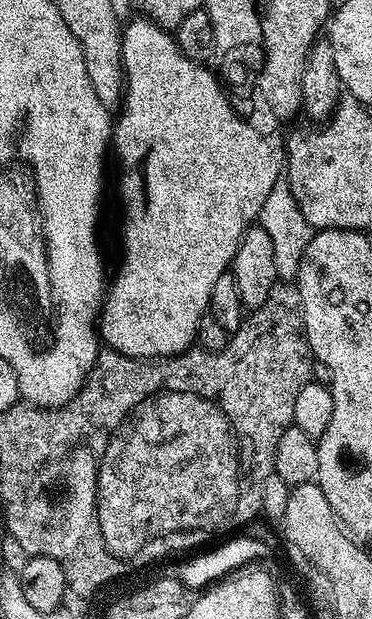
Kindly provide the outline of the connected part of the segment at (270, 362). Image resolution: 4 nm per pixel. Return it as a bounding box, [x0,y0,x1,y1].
[149,284,314,481]

